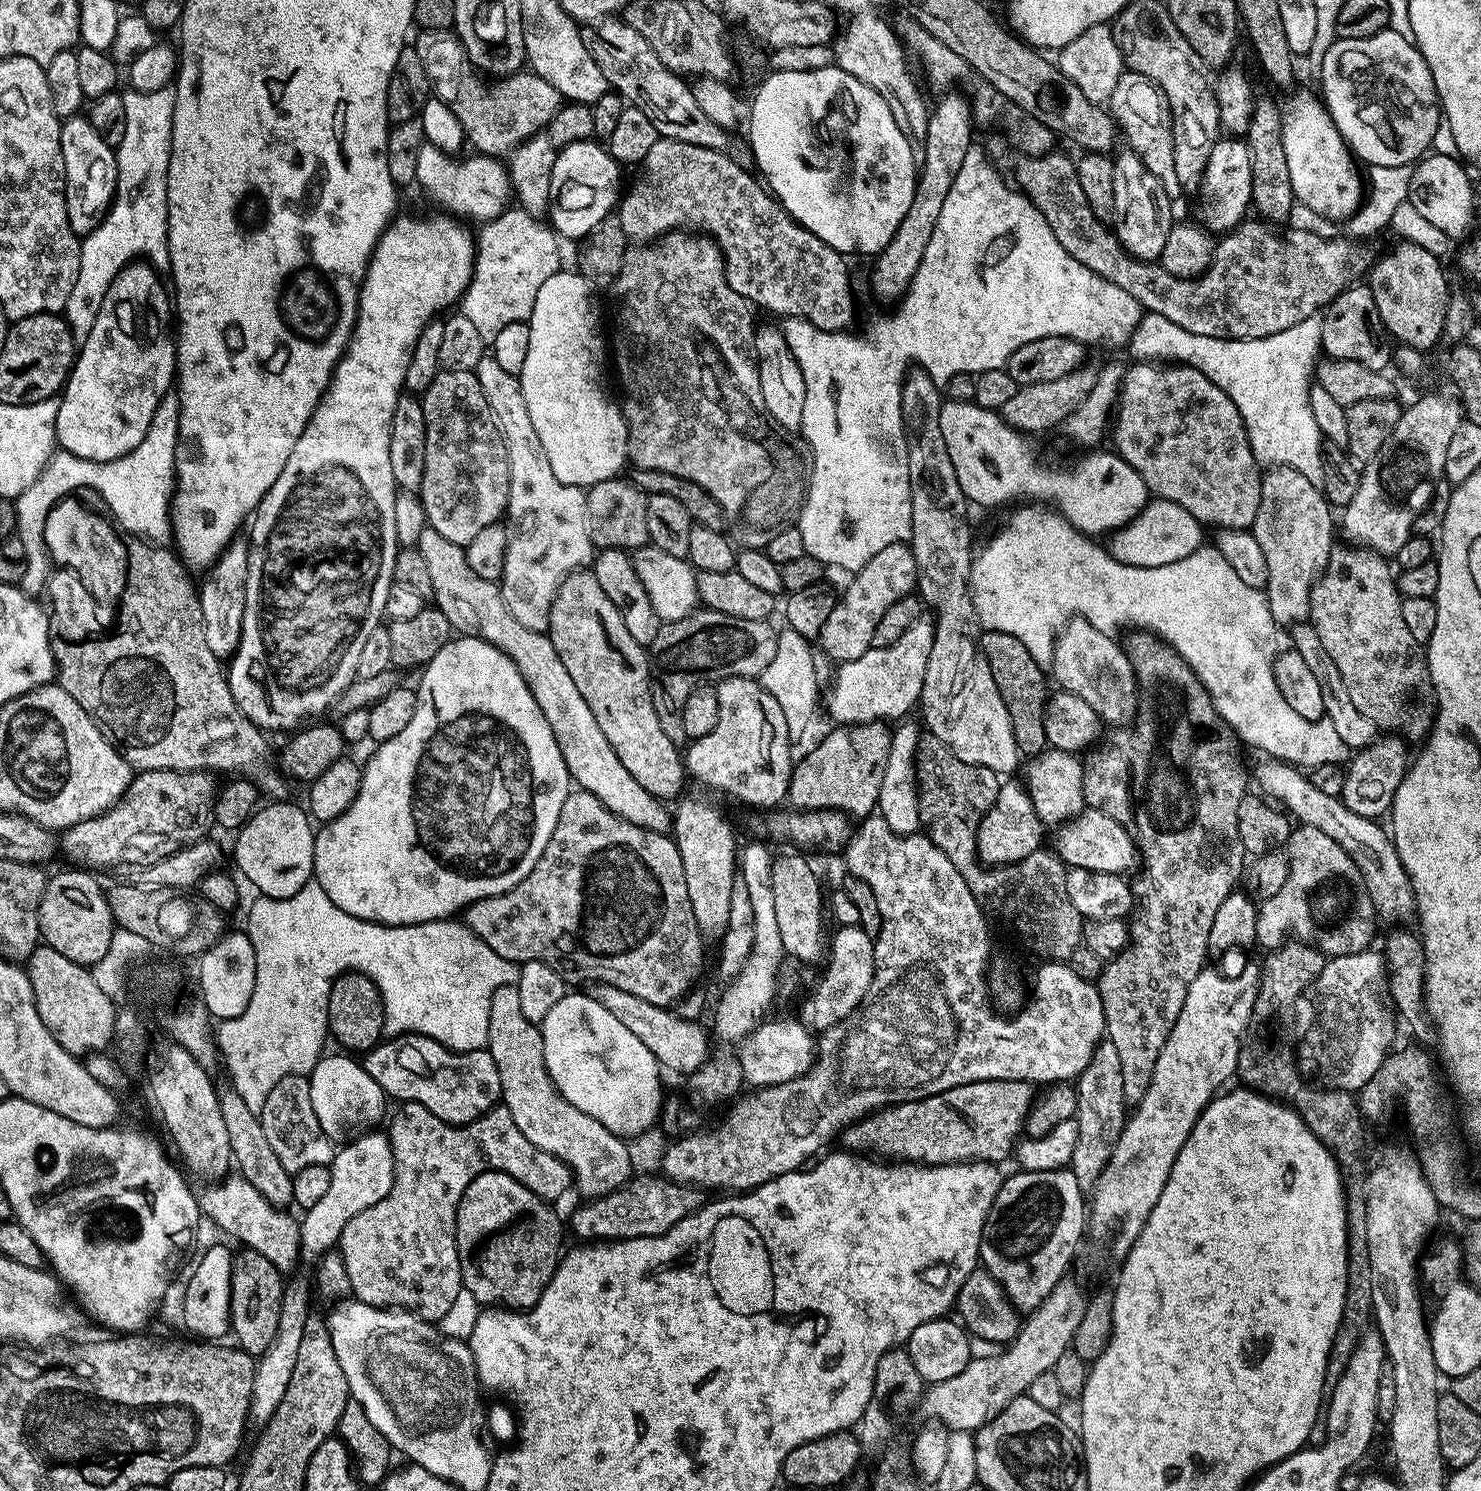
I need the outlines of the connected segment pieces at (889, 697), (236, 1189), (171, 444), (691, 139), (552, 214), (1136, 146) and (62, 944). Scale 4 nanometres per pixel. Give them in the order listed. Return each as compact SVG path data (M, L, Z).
M925 614L908 627L906 634L898 638L898 642L889 648L874 648L862 654L862 658L843 661L832 680L832 689L827 689L826 704L828 712L836 719L840 726L854 724L875 724L877 722L896 722L907 714L911 708L915 709L920 702L922 682L926 682L926 662L930 662L930 650L934 646L934 630L936 629L933 617Z
M229 1174L219 1183L212 1182L204 1189L199 1189L198 1203L201 1213L208 1216L228 1236L233 1236L246 1248L258 1250L262 1258L270 1258L272 1265L282 1274L295 1266L296 1260L301 1259L300 1254L300 1225L297 1217L287 1216L287 1211L276 1208L246 1178L239 1174Z
M170 390L162 398L146 438L134 446L134 454L126 454L126 468L118 468L118 484L114 490L104 490L99 499L109 508L111 519L125 533L139 536L149 542L164 542L173 535L170 523L170 501L176 479L176 446L178 443L178 418L180 397Z
M605 18L591 30L593 32L585 31L583 38L585 46L601 67L602 74L631 107L642 110L642 114L646 114L646 118L654 122L657 137L709 147L710 150L724 152L744 169L753 167L752 150L747 139L731 140L728 137L731 136L729 129L706 118L706 113L698 107L698 102L694 102L689 81L662 66L658 54L654 54L650 42L642 38L637 28L623 18Z
M587 139L570 143L557 151L551 175L551 198L548 220L551 227L563 238L580 240L588 236L617 207L621 165L597 141Z
M1125 70L1118 78L1118 86L1114 86L1114 94L1110 101L1110 115L1116 121L1119 131L1128 138L1127 145L1132 147L1134 154L1138 154L1138 158L1142 158L1142 162L1146 166L1146 170L1150 170L1150 174L1154 174L1154 178L1158 178L1162 182L1162 190L1166 190L1166 194L1176 198L1181 195L1182 189L1178 182L1178 174L1174 167L1174 138L1172 137L1172 118L1166 114L1166 105L1163 96L1160 95L1160 89L1153 84L1150 78L1146 78L1142 74Z
M74 871L78 872L60 872L49 879L46 894L42 894L40 934L47 947L58 950L70 962L91 966L102 962L110 950L114 921L105 885L100 885L91 871Z

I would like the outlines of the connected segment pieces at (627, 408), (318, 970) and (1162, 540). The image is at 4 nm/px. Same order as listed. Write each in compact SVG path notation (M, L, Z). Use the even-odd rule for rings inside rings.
M688 230L668 231L660 236L655 242L641 243L639 246L629 247L627 254L622 262L622 270L616 275L615 282L610 285L610 292L617 296L616 300L616 334L613 340L610 340L610 348L616 351L616 372L620 375L620 388L624 391L624 400L622 399L622 411L624 421L628 427L628 459L635 467L640 470L658 470L666 474L678 474L678 478L686 478L690 482L698 482L698 486L702 486L702 490L706 490L706 494L710 494L710 498L714 498L714 502L718 502L718 506L722 506L722 514L727 531L730 533L731 539L735 541L740 548L759 548L767 549L770 538L775 538L778 534L782 534L782 530L793 527L799 521L800 511L804 509L804 497L808 494L808 482L810 479L810 453L808 445L799 435L793 434L789 429L780 427L774 422L774 418L770 414L770 410L766 410L766 402L762 398L762 386L760 385L760 375L758 374L758 361L754 351L754 323L752 324L752 312L749 302L744 300L741 294L736 294L730 283L727 282L727 276L724 273L723 254L716 242L709 235L693 234Z
M314 878L309 880L306 886L302 886L302 890L298 890L298 894L293 896L281 896L279 898L260 896L256 898L256 901L248 908L248 940L252 943L249 944L251 951L256 953L254 994L250 994L250 1006L246 1006L246 1010L242 1010L242 1014L238 1014L238 1018L222 1020L215 1025L214 1044L218 1049L218 1056L222 1064L228 1067L229 1077L227 1076L227 1079L230 1081L232 1088L238 1090L242 1102L246 1102L246 1106L250 1106L250 1110L254 1110L258 1114L262 1110L262 1106L266 1106L266 1098L270 1098L270 1090L274 1090L274 1086L278 1086L278 1082L282 1082L282 1078L287 1076L308 1076L314 1070L316 1063L319 1062L322 1055L320 1032L322 1034L328 1032L330 990L332 989L332 983L342 973L361 972L369 976L378 986L384 1003L384 1031L389 1037L403 1036L405 1032L417 1032L419 1036L434 1038L452 1052L473 1052L479 1048L488 1047L490 998L494 998L494 990L498 990L498 986L516 984L520 977L520 965L516 961L502 958L502 954L494 954L494 950L490 950L490 946L486 946L486 942L482 942L482 938L478 938L478 934L471 932L459 919L431 920L421 924L403 924L402 926L375 924L369 920L354 918L354 914L346 914L346 910L338 910L338 906L334 906L334 902L330 902L330 898L326 898L326 890L322 890L322 886Z
M1155 497L1127 526L1111 535L1108 549L1114 560L1122 562L1123 565L1150 569L1189 557L1205 545L1204 532L1206 532L1205 527L1197 522L1188 510L1168 499Z

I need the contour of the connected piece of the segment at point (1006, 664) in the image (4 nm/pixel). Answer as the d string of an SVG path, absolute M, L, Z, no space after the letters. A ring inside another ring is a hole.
M981 631L980 649L990 666L990 674L994 674L994 686L998 686L1002 702L1006 702L1006 714L1010 714L1010 726L1014 726L1014 742L1021 757L1042 755L1049 747L1046 716L1050 699L1050 691L1048 692L1050 680L1045 669L1040 668L1038 662L1034 662L1034 658L1030 658L1030 650L1026 650L1026 646L1022 646L1022 642L1014 638L1014 634Z

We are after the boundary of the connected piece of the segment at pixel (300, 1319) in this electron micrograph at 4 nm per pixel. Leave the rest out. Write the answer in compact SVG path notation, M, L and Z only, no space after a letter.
M289 1283L284 1289L282 1306L278 1314L278 1332L274 1334L274 1342L256 1360L256 1373L248 1414L253 1425L263 1426L282 1402L282 1394L286 1394L286 1386L290 1386L290 1374L294 1374L294 1365L298 1358L298 1349L302 1343L302 1333L306 1330L306 1322L310 1315L308 1309L308 1292L300 1284Z

